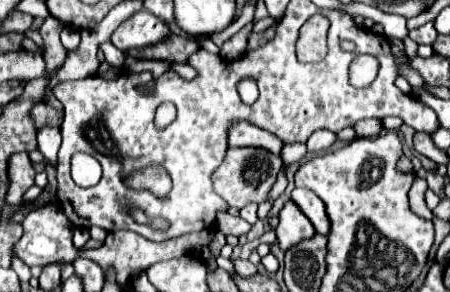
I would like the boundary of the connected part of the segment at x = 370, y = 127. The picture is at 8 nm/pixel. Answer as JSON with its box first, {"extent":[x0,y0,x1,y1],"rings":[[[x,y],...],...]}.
{"extent":[353,118,383,138],"rings":[[[379,118],[357,122],[353,128],[355,128],[357,136],[361,136],[361,138],[371,138],[371,136],[377,136],[377,134],[383,130],[383,126],[381,126],[381,120],[379,120]]]}

